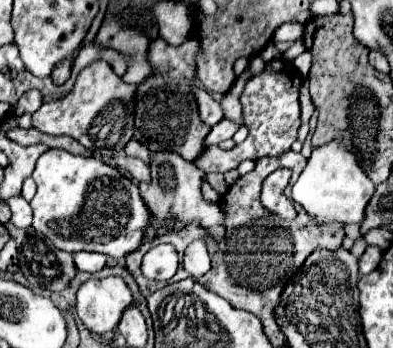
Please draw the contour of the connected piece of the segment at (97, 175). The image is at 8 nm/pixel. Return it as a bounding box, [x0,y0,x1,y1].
[32,149,152,261]

